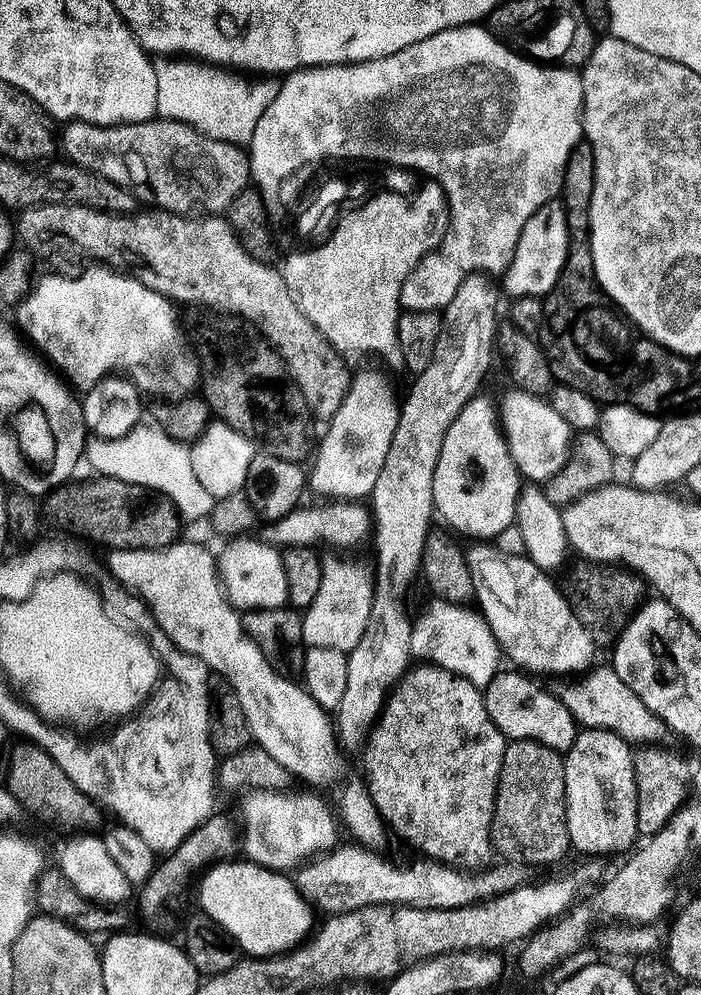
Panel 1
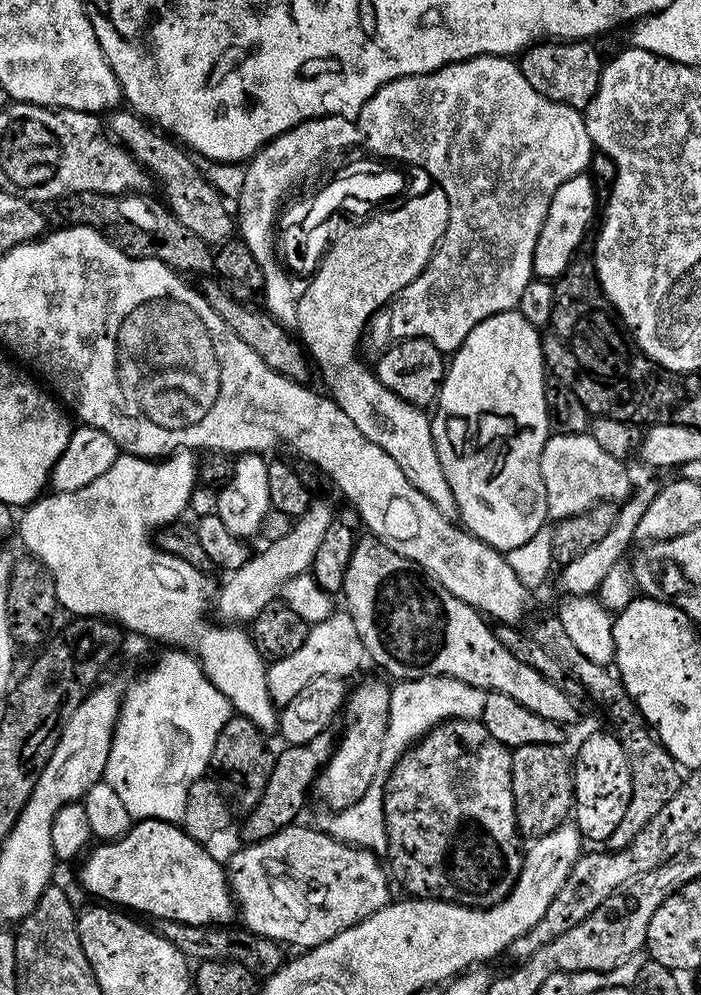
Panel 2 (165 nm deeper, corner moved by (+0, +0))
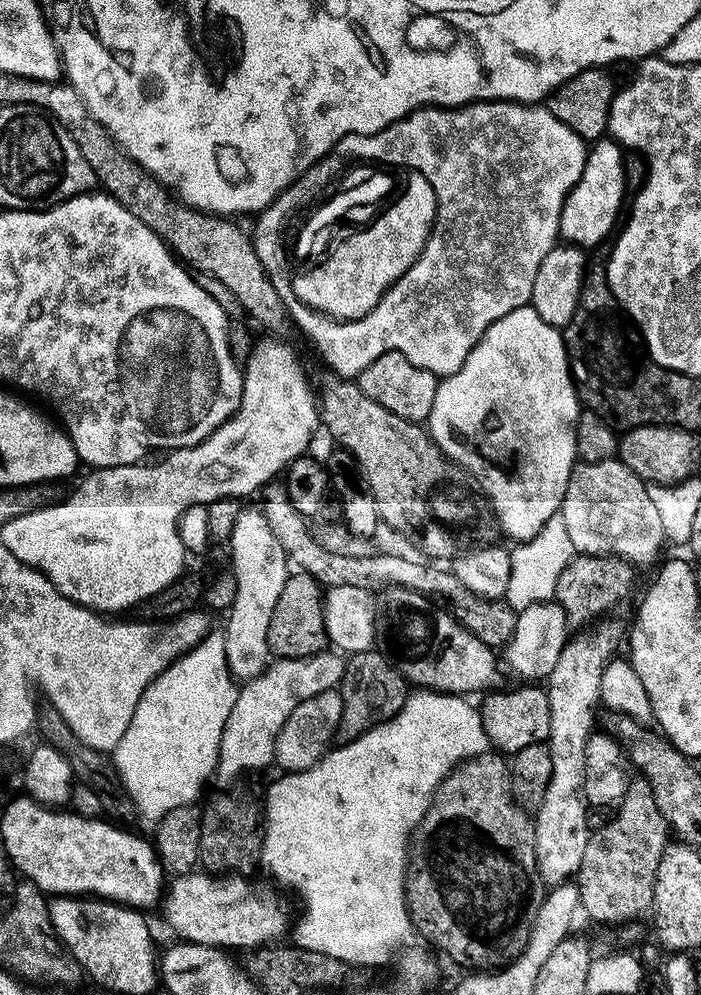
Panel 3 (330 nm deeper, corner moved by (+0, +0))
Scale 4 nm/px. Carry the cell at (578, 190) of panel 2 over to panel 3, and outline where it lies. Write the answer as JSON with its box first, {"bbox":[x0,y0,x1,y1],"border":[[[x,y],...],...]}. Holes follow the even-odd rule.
{"bbox":[560,138,624,250],"border":[[[601,138],[587,149],[582,174],[562,206],[560,236],[577,248],[591,250],[595,244],[602,243],[608,235],[613,235],[621,219],[620,204],[624,203],[624,152],[615,140]]]}

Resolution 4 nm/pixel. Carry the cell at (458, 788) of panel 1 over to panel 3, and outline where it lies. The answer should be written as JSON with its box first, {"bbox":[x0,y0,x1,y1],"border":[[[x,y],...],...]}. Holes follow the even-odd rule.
{"bbox":[404,754,546,970],"border":[[[485,754],[466,760],[452,769],[451,774],[440,784],[440,789],[432,797],[432,804],[422,818],[420,827],[416,829],[410,845],[410,863],[404,882],[404,893],[408,903],[408,914],[412,917],[415,931],[417,933],[420,931],[437,953],[445,952],[454,963],[465,964],[468,970],[495,970],[523,954],[532,928],[536,924],[538,910],[544,901],[546,885],[540,876],[540,869],[536,866],[536,825],[529,809],[525,808],[512,792],[510,768],[503,755]]]}

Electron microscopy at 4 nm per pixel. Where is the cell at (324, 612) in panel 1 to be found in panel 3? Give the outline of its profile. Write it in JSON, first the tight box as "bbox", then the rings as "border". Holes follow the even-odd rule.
{"bbox":[215,650,345,784],"border":[[[325,650],[301,660],[277,659],[269,663],[261,676],[247,681],[237,691],[234,710],[230,710],[230,718],[226,718],[215,779],[232,784],[247,772],[256,772],[267,764],[271,765],[276,758],[276,739],[282,726],[286,726],[286,718],[290,718],[292,711],[306,702],[306,698],[333,691],[344,677],[345,663],[343,655]]]}

